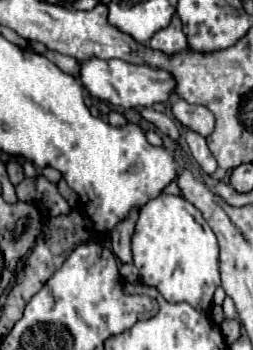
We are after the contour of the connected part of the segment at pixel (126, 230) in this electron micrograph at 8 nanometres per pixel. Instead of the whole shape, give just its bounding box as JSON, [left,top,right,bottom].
[112,211,138,263]

